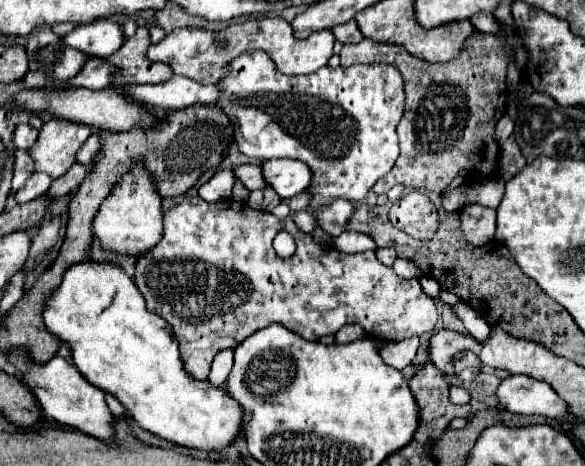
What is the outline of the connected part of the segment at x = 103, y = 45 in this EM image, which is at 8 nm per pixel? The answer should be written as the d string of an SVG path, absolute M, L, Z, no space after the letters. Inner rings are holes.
M98 20L94 24L76 26L66 38L62 38L62 42L88 56L108 58L122 48L124 34L120 24L112 20Z

